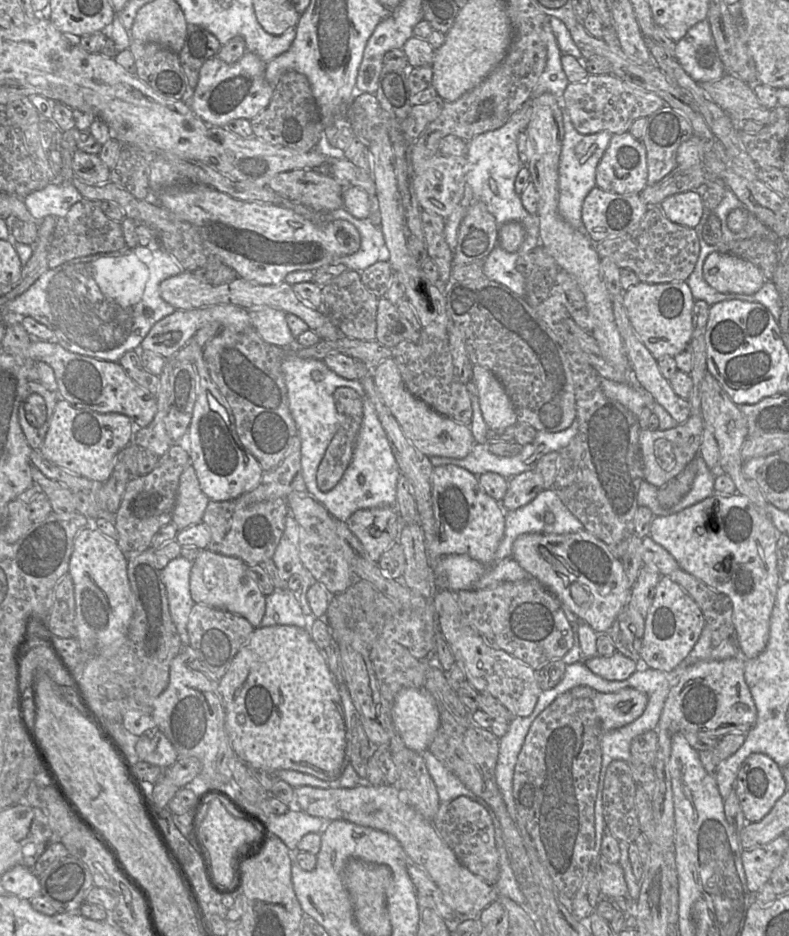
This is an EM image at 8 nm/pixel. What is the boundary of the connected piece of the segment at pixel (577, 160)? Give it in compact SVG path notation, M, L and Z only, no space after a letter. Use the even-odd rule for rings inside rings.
M563 106L564 139L559 163L558 210L562 218L575 229L583 231L582 206L585 198L596 186L596 169L609 146L612 134L599 132L582 135L575 129Z

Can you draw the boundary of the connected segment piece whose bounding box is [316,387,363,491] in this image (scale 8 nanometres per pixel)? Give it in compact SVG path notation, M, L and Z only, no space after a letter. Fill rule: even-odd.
M337 387L332 393L339 425L317 469L316 481L322 491L333 489L348 468L363 420L361 397L352 388Z

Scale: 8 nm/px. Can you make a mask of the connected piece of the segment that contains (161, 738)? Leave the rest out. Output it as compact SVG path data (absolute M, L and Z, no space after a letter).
M158 728L139 736L135 748L139 760L157 765L162 769L171 767L178 759L178 752L174 745Z

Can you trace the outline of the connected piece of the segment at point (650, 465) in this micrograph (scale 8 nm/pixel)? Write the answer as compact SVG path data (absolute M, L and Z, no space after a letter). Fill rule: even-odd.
M691 414L685 423L668 430L641 429L639 446L643 459L644 480L659 488L677 477L698 456L703 428L702 416Z

